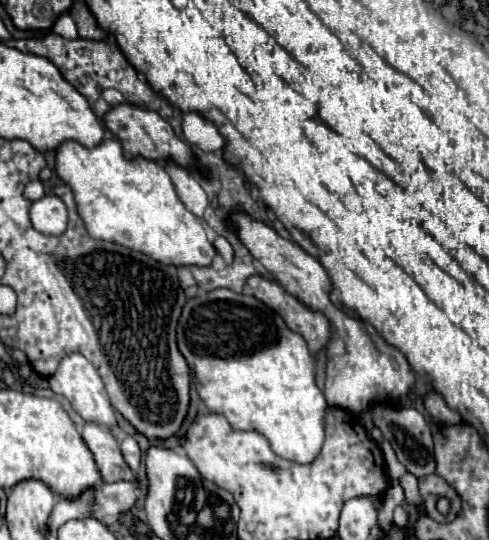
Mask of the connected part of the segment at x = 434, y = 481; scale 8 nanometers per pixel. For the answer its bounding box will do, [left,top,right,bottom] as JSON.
[418,474,462,524]

